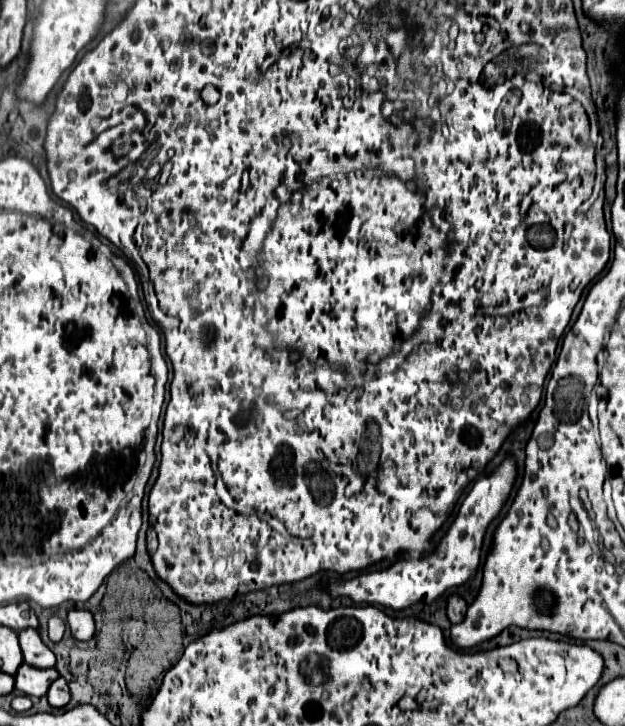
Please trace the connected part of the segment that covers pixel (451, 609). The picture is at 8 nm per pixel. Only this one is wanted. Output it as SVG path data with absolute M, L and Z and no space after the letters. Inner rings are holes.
M450 595L448 597L448 603L446 603L446 611L448 611L448 619L452 623L460 623L464 619L464 613L466 613L466 601L460 597L460 595Z

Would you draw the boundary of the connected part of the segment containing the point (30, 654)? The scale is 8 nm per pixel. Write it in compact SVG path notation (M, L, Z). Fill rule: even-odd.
M26 629L20 635L20 647L24 653L24 663L40 669L48 669L56 665L56 655L44 645L36 629Z

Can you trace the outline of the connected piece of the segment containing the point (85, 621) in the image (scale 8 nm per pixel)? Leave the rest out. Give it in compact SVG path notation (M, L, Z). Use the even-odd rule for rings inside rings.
M74 609L68 613L68 627L78 641L90 641L96 633L94 615L86 609Z

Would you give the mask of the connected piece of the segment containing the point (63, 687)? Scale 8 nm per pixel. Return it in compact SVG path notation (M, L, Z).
M56 679L50 689L48 689L48 701L52 707L66 707L68 701L70 701L70 689L68 689L68 683L66 679Z

